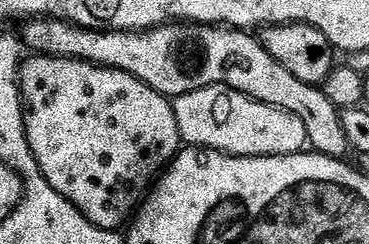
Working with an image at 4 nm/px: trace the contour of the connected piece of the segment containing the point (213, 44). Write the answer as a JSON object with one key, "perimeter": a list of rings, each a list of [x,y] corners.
{"perimeter":[[[50,17],[32,18],[22,27],[22,46],[35,55],[80,59],[94,67],[124,71],[149,85],[157,94],[168,97],[193,93],[213,85],[232,87],[250,99],[285,109],[293,113],[293,117],[301,117],[312,152],[334,159],[343,159],[348,154],[341,112],[329,97],[325,97],[322,86],[314,87],[305,85],[305,81],[297,81],[297,77],[293,77],[285,65],[277,65],[258,38],[246,30],[176,21],[147,31],[94,31],[91,27],[68,23],[66,19]]]}

